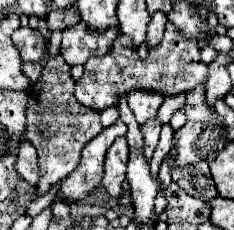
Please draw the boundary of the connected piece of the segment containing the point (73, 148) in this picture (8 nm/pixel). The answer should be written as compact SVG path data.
M61 54L47 56L39 80L29 90L31 100L27 104L25 134L39 154L39 182L35 186L35 196L47 194L53 184L65 180L77 168L83 146L103 130L99 112L93 108L85 108L75 100L75 80L71 78L69 70L71 66L65 64Z

